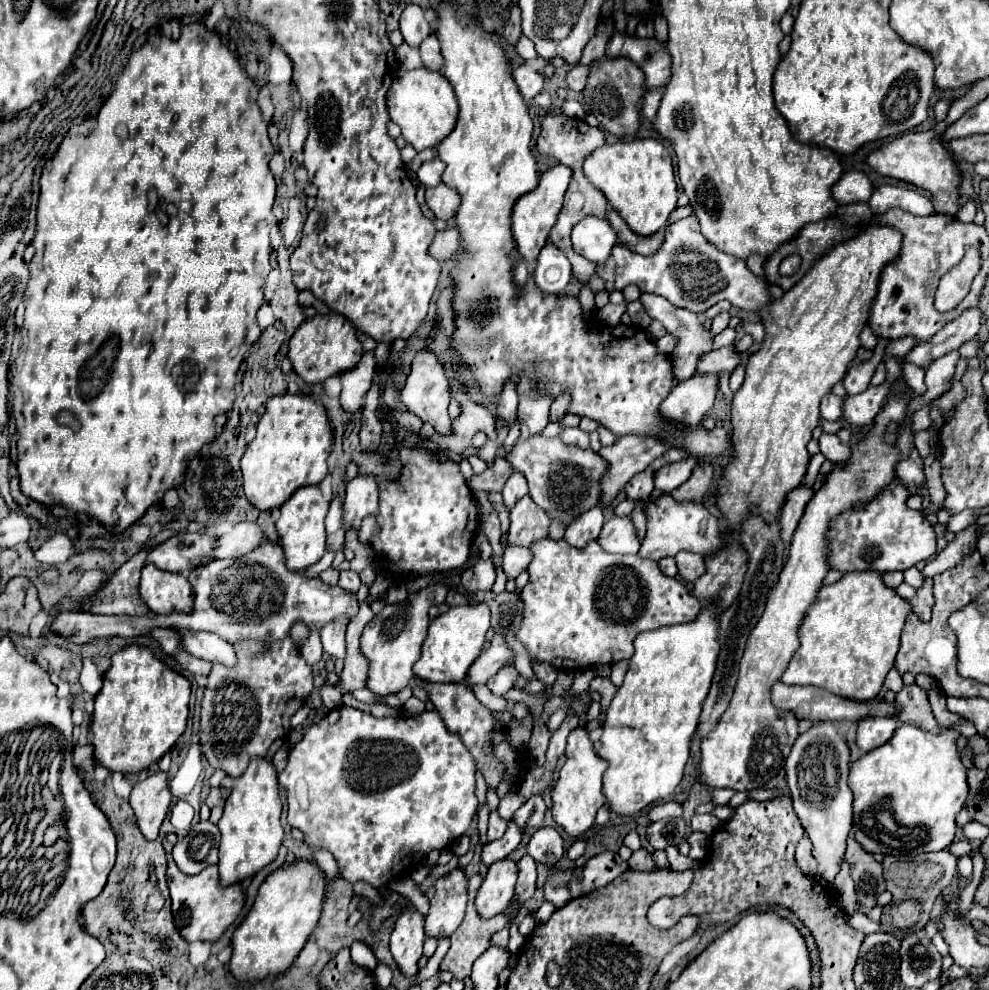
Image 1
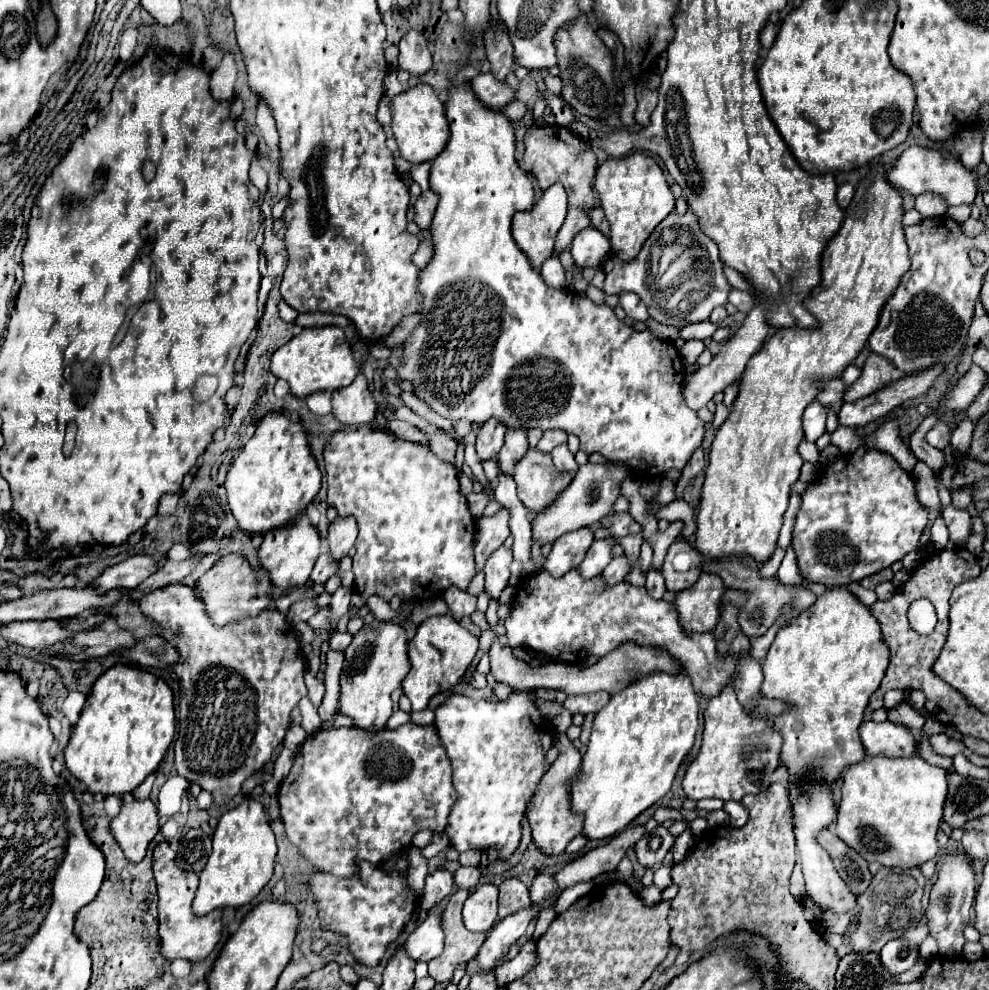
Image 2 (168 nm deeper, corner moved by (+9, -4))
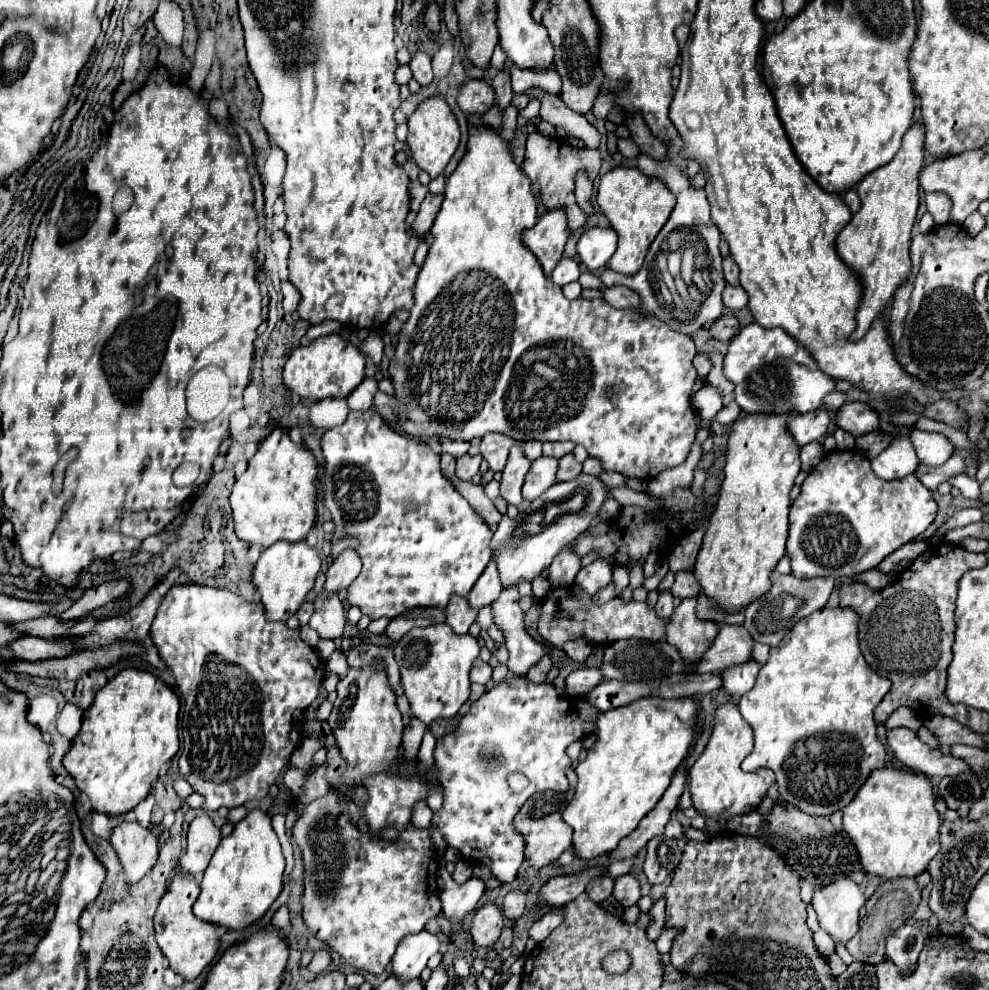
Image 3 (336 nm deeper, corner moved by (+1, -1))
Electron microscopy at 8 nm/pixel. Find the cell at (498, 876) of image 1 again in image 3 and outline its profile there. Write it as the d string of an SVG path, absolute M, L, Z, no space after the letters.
M487 901L481 909L477 909L471 925L471 937L479 947L493 947L503 929L503 913L497 903Z

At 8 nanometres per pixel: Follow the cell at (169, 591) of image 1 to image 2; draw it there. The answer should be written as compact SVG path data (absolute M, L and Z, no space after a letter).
M169 584L165 588L159 588L147 596L143 596L143 600L139 600L139 608L143 612L143 616L147 616L149 620L153 620L153 624L159 628L161 636L165 640L171 640L175 644L175 650L179 654L179 660L171 666L173 672L177 674L177 680L181 684L181 692L183 692L183 698L179 700L179 716L177 716L177 740L175 740L175 770L179 776L183 776L187 782L191 784L199 784L201 790L207 790L211 792L213 796L213 804L215 806L221 806L225 802L229 802L233 796L237 796L241 792L241 784L251 776L255 774L257 770L261 770L273 756L273 752L279 748L279 744L283 742L285 738L285 732L289 728L289 714L291 710L299 704L299 700L303 696L307 696L307 686L305 686L305 680L303 680L303 674L305 674L305 656L301 652L301 646L299 646L299 640L293 632L293 626L287 622L287 618L277 612L277 610L263 610L259 616L255 618L243 618L239 622L231 622L223 628L215 626L209 616L207 616L207 608L205 604L193 594L193 590L185 584Z

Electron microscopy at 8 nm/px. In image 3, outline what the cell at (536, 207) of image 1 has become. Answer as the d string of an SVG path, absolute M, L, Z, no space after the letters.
M563 209L547 211L531 229L523 231L523 243L535 253L545 275L549 275L563 257L567 237L567 213L563 213Z

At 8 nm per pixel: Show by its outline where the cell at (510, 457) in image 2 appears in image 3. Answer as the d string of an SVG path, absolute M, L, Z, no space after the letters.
M515 441L515 445L511 447L507 465L503 469L503 477L501 477L501 495L503 495L503 499L507 499L507 503L511 503L515 507L521 505L521 501L523 501L521 485L529 471L529 465L531 465L531 461L523 453L523 441Z

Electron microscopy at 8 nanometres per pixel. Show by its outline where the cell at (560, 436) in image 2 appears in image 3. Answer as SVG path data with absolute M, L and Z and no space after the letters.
M547 441L547 443L543 443L543 455L561 459L563 455L571 453L573 447L575 447L575 443L571 443L571 441Z

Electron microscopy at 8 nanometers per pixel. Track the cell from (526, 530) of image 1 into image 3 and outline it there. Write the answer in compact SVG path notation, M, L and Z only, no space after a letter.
M511 585L511 589L501 589L499 601L495 601L491 609L493 609L495 623L505 633L507 651L509 651L507 667L515 675L523 675L529 671L531 665L535 665L545 655L545 651L539 641L527 635L523 625L525 613L521 611L517 601L519 601L519 591L515 585Z

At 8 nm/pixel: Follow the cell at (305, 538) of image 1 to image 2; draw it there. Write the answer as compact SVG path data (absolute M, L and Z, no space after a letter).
M307 514L301 516L301 520L295 520L293 524L285 526L285 528L277 528L277 530L271 530L263 536L263 542L259 546L259 564L263 570L269 572L269 578L271 578L271 584L275 588L279 588L283 594L287 594L289 590L297 588L297 586L303 586L309 576L311 576L311 570L317 562L317 556L321 552L321 542L319 542L319 534L317 530L309 524L309 518Z

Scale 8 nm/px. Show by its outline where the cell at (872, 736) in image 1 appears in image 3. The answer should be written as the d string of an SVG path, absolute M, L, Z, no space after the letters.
M895 727L885 733L887 745L893 749L895 759L909 769L917 769L929 777L947 777L969 771L971 767L953 755L943 755L941 749L931 749L921 743L917 733L907 727Z

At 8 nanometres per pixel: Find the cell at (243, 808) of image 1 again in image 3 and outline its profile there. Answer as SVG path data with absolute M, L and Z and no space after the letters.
M251 809L243 821L233 827L233 833L221 839L209 867L205 869L201 895L193 905L195 917L225 925L229 929L243 929L263 917L283 887L285 859L281 843L271 827L271 819L261 809Z

